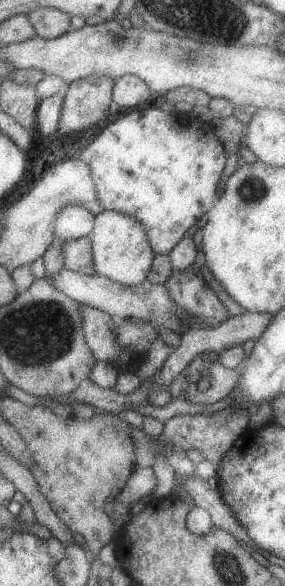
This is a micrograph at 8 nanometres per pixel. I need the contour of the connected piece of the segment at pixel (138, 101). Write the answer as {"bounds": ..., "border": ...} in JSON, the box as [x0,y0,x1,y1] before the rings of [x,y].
{"bounds":[114,74,154,111],"border":[[[132,74],[121,77],[114,86],[114,102],[124,111],[147,106],[154,96],[151,87]]]}

